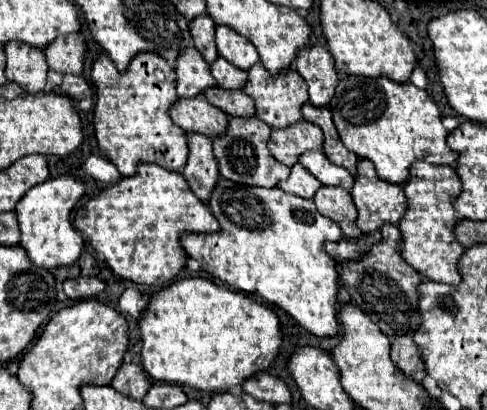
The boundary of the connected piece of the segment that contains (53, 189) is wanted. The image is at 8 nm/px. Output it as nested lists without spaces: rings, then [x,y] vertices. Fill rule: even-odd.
[[[62,175],[56,179],[48,179],[36,187],[32,187],[24,199],[16,205],[18,213],[18,223],[20,223],[20,245],[28,251],[28,257],[32,259],[34,265],[38,267],[62,267],[62,265],[72,265],[78,261],[80,251],[84,247],[82,235],[72,227],[72,211],[76,203],[86,195],[86,185],[72,177],[72,175]]]

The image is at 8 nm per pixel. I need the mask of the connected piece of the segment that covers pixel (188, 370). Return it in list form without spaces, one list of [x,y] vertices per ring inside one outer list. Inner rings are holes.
[[[200,277],[174,281],[152,295],[146,313],[140,317],[140,339],[144,343],[142,365],[152,379],[214,393],[228,391],[230,387],[242,385],[248,377],[266,371],[282,347],[280,321],[270,307],[244,293],[230,291]]]

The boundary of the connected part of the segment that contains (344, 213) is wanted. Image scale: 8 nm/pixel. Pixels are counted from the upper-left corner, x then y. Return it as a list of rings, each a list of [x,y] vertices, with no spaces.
[[[324,185],[314,195],[314,203],[324,217],[340,225],[348,239],[360,239],[364,235],[356,225],[356,205],[352,205],[350,191],[342,187]]]

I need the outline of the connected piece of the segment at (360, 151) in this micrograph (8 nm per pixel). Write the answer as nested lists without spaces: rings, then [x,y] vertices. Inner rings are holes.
[[[358,77],[342,79],[330,101],[330,113],[346,149],[358,157],[368,157],[378,175],[390,183],[404,183],[414,161],[422,159],[434,165],[454,165],[458,153],[448,143],[448,131],[442,125],[442,113],[430,95],[412,83],[400,85],[388,77]]]

